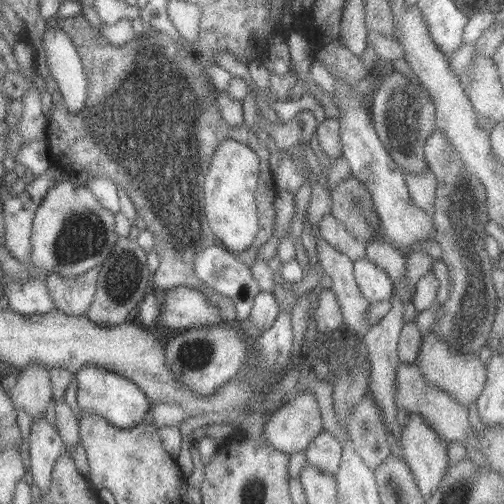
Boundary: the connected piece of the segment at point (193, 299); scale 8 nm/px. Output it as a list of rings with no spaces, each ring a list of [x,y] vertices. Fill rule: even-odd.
[[[189,287],[165,290],[158,316],[163,320],[165,328],[177,332],[226,322],[219,316],[215,304],[205,299],[201,291]]]

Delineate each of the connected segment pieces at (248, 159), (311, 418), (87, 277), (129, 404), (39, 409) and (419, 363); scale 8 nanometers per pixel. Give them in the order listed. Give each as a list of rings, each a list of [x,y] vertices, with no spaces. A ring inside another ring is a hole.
[[[225,138],[213,149],[203,176],[201,192],[203,192],[205,224],[217,238],[220,246],[232,253],[246,250],[258,231],[253,196],[259,174],[258,164],[258,156],[255,155],[253,148],[251,150],[236,139]]]
[[[301,393],[265,416],[262,435],[267,443],[275,448],[275,451],[294,458],[298,451],[304,452],[311,440],[314,440],[315,436],[323,431],[316,399],[311,393]]]
[[[100,265],[73,277],[46,274],[44,280],[53,308],[69,316],[85,316],[96,289]]]
[[[83,365],[74,377],[77,382],[76,405],[80,412],[101,416],[118,430],[128,430],[143,423],[143,416],[150,410],[150,402],[130,380],[95,365]]]
[[[31,364],[20,370],[17,381],[5,390],[16,411],[23,410],[31,419],[44,414],[52,398],[51,382],[45,368]]]
[[[433,332],[422,335],[421,346],[413,364],[421,371],[427,385],[445,391],[461,406],[469,406],[479,396],[485,384],[485,362],[481,361],[477,354],[459,354],[449,350],[447,344],[443,344]]]

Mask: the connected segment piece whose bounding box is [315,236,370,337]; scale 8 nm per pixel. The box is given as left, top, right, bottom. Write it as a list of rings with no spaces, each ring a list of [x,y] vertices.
[[[319,236],[317,237],[318,242],[315,244],[317,263],[320,270],[325,272],[329,276],[329,280],[331,280],[331,285],[328,289],[333,292],[338,302],[342,314],[342,323],[347,326],[348,331],[360,337],[368,329],[365,327],[365,317],[363,317],[363,314],[367,312],[367,308],[370,306],[369,301],[361,295],[361,291],[357,288],[356,282],[354,281],[351,260],[344,254],[335,251],[331,246],[328,246],[323,240],[320,240]]]

